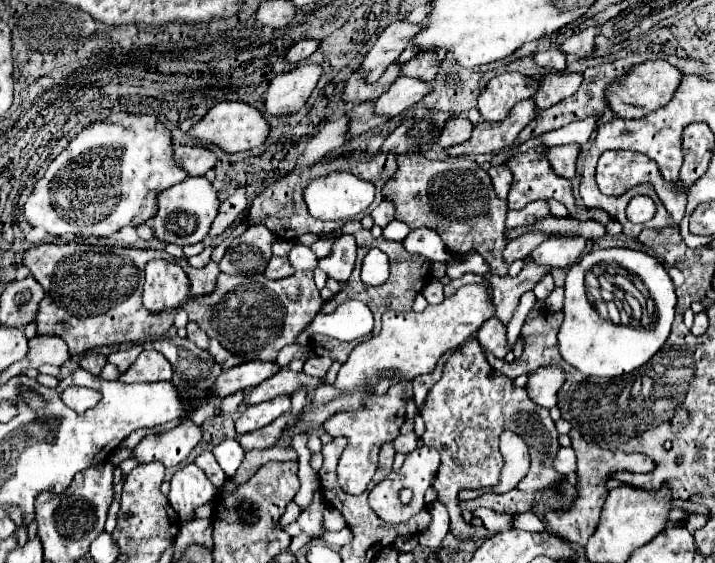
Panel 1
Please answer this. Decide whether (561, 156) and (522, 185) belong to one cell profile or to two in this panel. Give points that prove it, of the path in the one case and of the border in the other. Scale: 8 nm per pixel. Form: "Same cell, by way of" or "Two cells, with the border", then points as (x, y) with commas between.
Two cells, with the border (546, 148), (546, 158), (551, 162), (552, 170), (555, 171), (557, 175), (560, 175), (565, 179), (571, 180)

